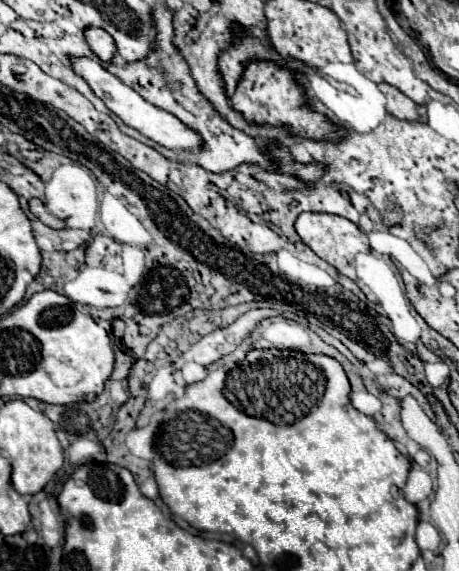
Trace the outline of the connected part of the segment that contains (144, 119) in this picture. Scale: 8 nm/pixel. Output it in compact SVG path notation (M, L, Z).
M70 57L70 65L72 65L72 69L90 85L90 89L106 103L106 107L108 107L112 113L116 113L126 125L138 129L142 135L146 135L146 137L154 139L156 143L160 143L160 145L164 145L164 147L168 147L168 149L174 149L174 151L200 147L202 139L200 139L200 135L196 135L196 131L192 131L192 129L188 129L186 125L182 125L182 123L180 123L174 115L170 115L168 111L158 109L158 107L154 107L152 103L144 101L132 87L124 85L116 75L108 73L108 69L104 69L102 63L92 61L92 59L88 59L88 57Z

